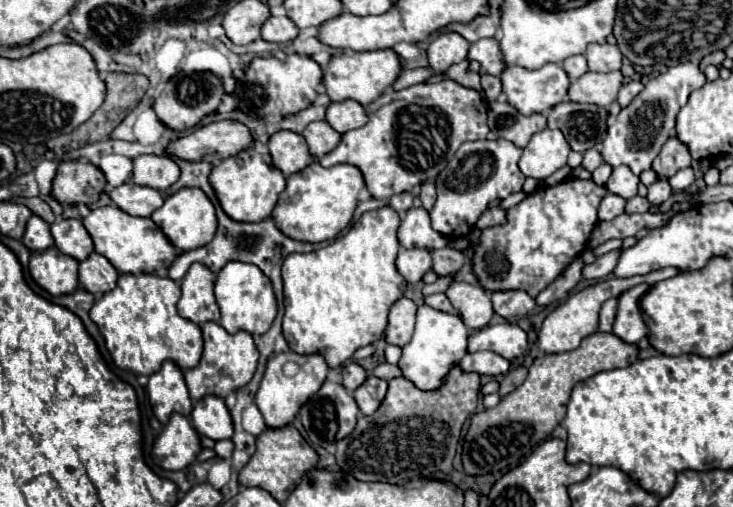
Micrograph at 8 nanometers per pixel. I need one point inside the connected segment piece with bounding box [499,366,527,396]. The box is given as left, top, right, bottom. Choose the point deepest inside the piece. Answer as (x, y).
(513, 378)

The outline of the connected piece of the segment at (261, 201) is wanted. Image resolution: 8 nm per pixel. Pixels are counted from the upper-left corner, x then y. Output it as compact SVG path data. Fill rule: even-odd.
M243 150L239 156L223 160L209 174L209 184L215 190L215 196L223 212L237 222L261 222L271 216L277 196L285 190L285 176L273 168L269 154L259 154L255 150Z

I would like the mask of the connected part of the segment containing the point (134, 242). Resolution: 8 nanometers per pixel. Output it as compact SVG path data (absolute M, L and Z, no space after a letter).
M105 206L105 208L91 210L89 216L83 218L83 226L93 240L95 252L105 256L119 272L141 274L141 272L165 270L177 256L173 244L165 238L165 234L155 226L151 218L129 216L117 206Z

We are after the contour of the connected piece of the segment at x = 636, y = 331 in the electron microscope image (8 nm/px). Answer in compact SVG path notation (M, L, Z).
M637 284L619 298L617 318L613 324L613 334L619 336L627 344L637 344L641 338L647 336L647 328L641 320L639 298L649 290L649 284Z

